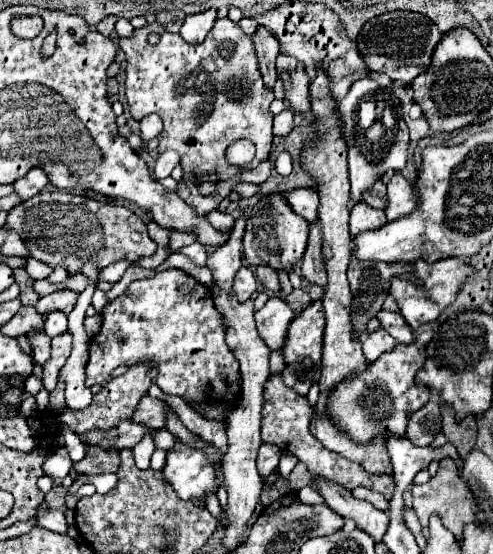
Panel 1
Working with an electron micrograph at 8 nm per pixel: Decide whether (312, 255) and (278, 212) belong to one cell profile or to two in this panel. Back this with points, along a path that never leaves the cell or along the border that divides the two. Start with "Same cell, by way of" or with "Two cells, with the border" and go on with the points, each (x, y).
Two cells, with the border (302, 260), (309, 239), (309, 224)

